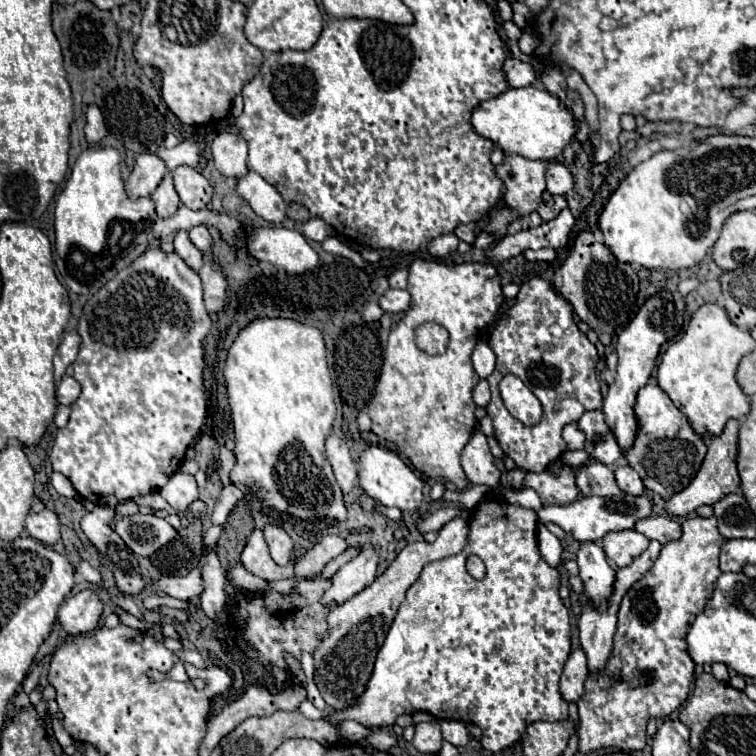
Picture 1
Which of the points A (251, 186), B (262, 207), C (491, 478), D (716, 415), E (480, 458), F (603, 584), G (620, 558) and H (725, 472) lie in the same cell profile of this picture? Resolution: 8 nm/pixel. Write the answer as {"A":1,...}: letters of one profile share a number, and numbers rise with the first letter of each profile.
{"A":1,"B":1,"C":2,"D":3,"E":2,"F":4,"G":5,"H":6}

